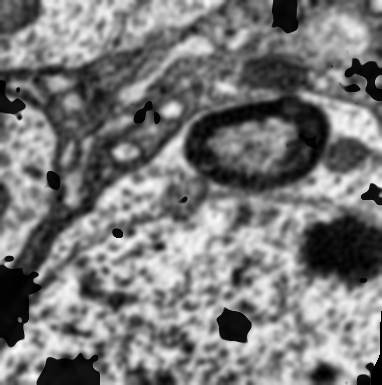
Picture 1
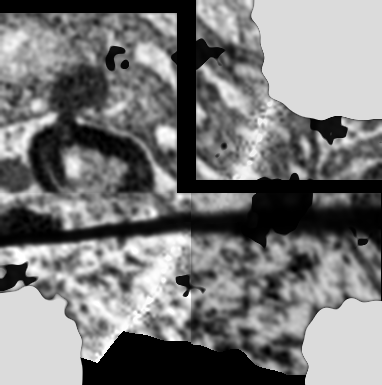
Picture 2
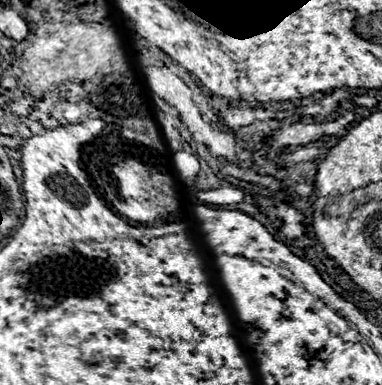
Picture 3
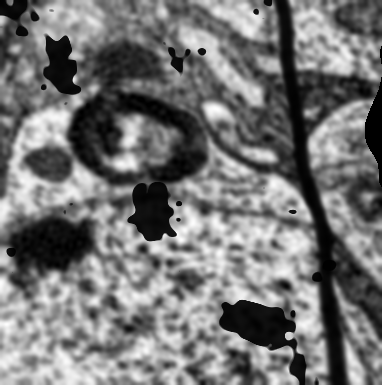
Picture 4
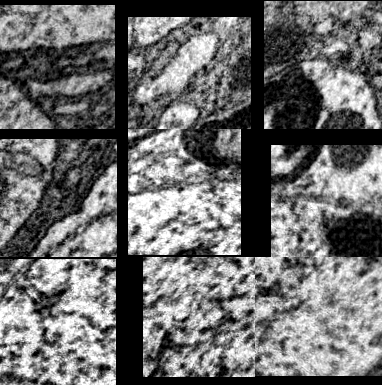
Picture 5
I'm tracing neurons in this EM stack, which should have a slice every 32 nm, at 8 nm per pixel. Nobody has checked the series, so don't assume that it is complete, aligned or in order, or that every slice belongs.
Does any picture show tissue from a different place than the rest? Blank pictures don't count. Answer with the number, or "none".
none

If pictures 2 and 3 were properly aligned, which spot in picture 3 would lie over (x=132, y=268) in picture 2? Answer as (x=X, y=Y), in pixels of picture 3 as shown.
(x=198, y=333)

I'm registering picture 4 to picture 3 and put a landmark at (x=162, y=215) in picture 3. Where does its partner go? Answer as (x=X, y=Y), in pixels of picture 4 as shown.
(x=152, y=168)

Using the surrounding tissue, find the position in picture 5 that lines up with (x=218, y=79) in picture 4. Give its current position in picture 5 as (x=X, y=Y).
(x=178, y=84)

